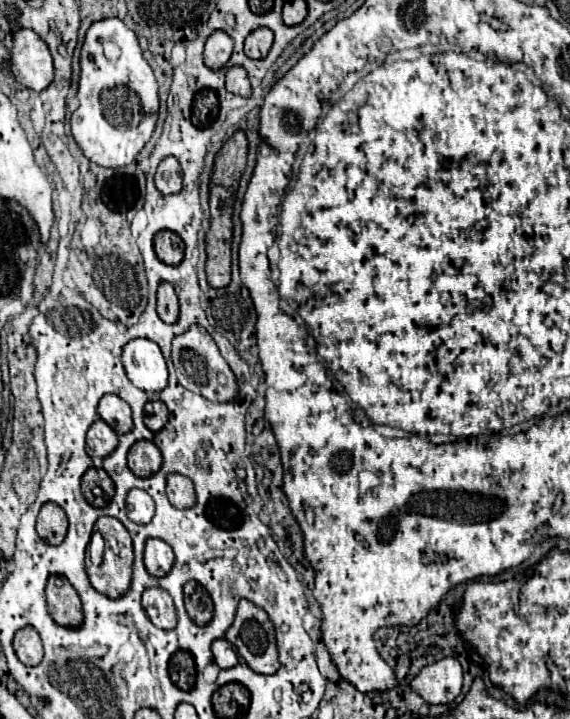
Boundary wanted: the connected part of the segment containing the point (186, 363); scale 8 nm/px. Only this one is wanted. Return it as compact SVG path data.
M192 325L188 331L174 337L174 341L172 341L172 363L174 363L174 369L176 369L178 383L182 387L186 387L188 391L204 395L210 401L236 399L236 395L238 395L236 377L230 371L230 367L226 365L216 343L212 341L212 337L208 335L208 331L204 327Z

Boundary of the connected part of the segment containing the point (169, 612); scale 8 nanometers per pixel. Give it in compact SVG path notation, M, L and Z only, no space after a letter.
M148 587L142 593L142 607L156 627L160 629L176 627L176 609L172 597L162 587Z

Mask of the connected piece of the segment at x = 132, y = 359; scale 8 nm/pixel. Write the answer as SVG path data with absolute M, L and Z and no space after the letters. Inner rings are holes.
M136 337L128 341L122 349L122 363L128 379L136 387L148 393L166 387L166 379L168 379L166 361L162 357L160 347L154 341L144 337Z

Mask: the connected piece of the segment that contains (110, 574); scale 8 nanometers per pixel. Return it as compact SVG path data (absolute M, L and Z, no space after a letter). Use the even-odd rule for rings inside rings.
M100 517L94 523L94 531L100 531L104 539L104 561L96 567L86 559L86 573L96 591L116 599L130 589L134 561L132 539L126 527L114 517Z

